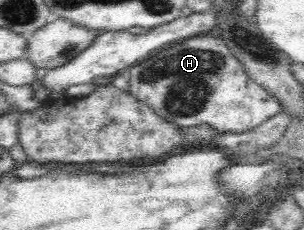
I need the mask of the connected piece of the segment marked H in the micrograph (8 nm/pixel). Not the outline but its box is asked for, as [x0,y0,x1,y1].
[129,34,281,133]

